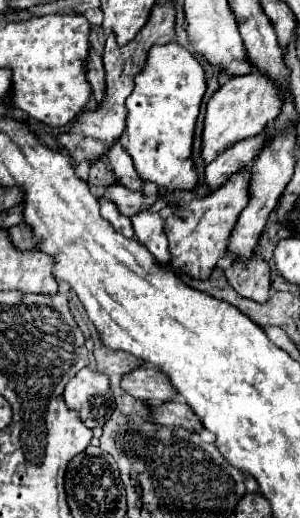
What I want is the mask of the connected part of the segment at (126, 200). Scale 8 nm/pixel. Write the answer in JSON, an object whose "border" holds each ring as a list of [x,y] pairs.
{"border":[[[119,183],[107,187],[107,189],[105,189],[105,197],[111,199],[113,203],[117,203],[119,211],[121,211],[125,217],[133,217],[133,215],[137,215],[137,211],[141,213],[141,211],[153,207],[157,199],[161,199],[159,193],[157,193],[155,197],[147,197],[147,195],[143,195],[141,191],[131,191],[131,189],[127,189],[127,187],[119,185]]]}

